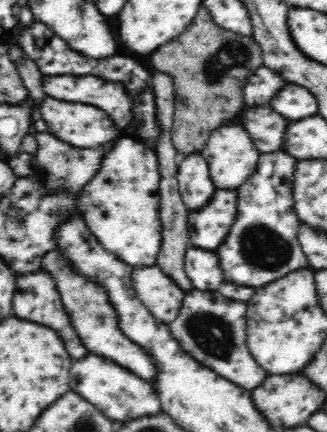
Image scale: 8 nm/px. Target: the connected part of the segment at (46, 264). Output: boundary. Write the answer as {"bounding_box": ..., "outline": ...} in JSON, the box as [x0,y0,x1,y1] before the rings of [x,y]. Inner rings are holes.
{"bounding_box":[40,250,156,381],"outline":[[[56,250],[44,253],[40,264],[41,270],[46,271],[56,281],[56,287],[60,291],[60,299],[64,303],[64,309],[70,315],[70,321],[72,321],[76,333],[80,335],[82,343],[86,345],[86,349],[96,356],[116,362],[120,367],[126,368],[144,380],[154,381],[154,377],[156,377],[154,360],[146,354],[146,350],[135,345],[120,330],[116,311],[108,301],[106,290],[96,282],[85,280],[78,273],[73,273],[73,270],[69,267],[65,267],[64,260],[60,258],[60,252]]]}

